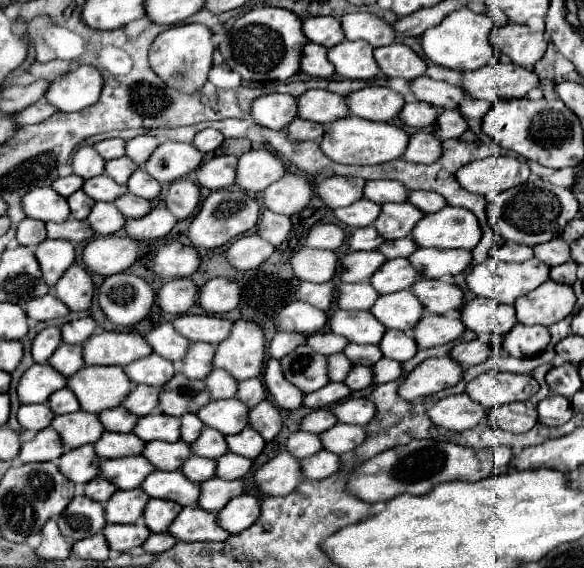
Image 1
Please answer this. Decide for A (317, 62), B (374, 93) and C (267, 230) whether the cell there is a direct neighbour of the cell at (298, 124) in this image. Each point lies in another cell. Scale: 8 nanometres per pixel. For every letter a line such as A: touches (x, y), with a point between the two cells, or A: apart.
A: apart
B: apart
C: apart

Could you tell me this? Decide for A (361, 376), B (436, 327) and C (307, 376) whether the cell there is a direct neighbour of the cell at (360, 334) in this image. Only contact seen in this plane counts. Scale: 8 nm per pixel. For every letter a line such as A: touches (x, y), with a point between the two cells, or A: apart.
A: apart
B: apart
C: apart

